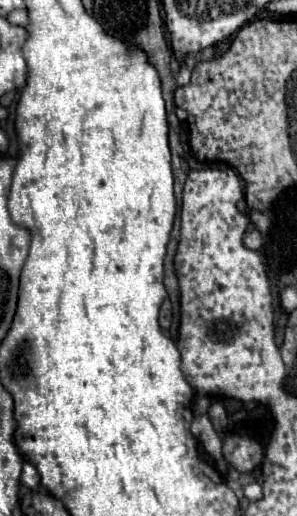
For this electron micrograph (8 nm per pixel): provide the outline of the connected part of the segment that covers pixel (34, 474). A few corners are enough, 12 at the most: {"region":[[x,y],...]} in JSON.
{"region":[[24,463],[20,483],[28,489],[40,485],[34,465]]}

